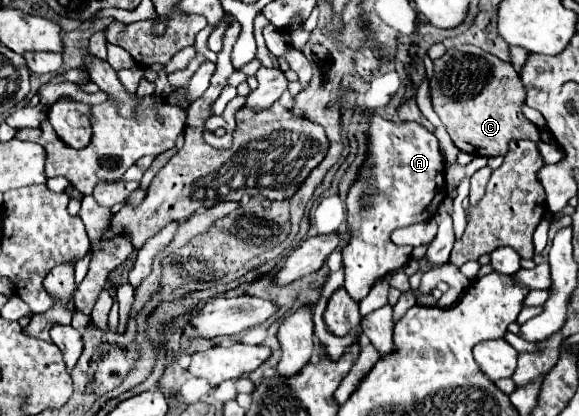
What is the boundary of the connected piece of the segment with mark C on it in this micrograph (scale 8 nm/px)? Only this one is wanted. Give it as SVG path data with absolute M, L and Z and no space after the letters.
M458 44L438 60L434 60L434 76L430 80L432 108L440 116L452 142L474 156L504 156L508 142L514 138L538 142L538 128L524 118L520 106L526 92L512 64L502 62L486 50L472 44Z

